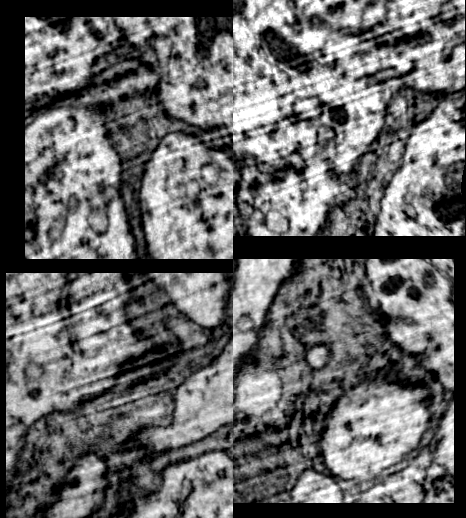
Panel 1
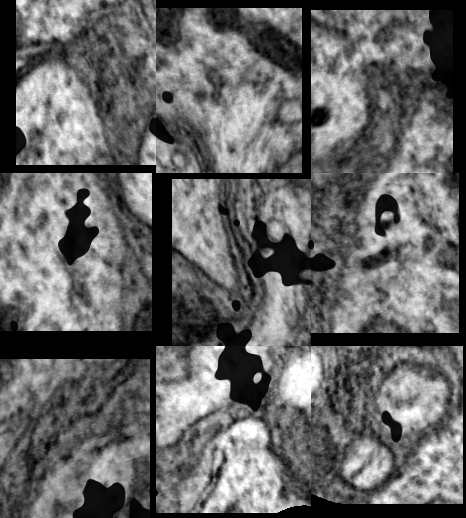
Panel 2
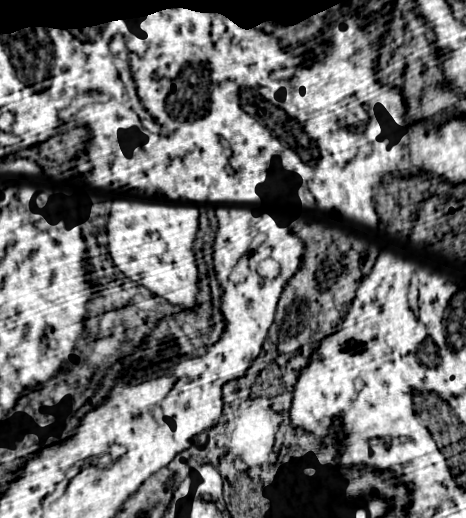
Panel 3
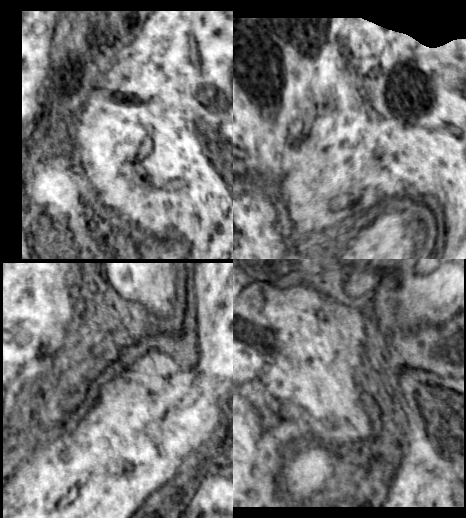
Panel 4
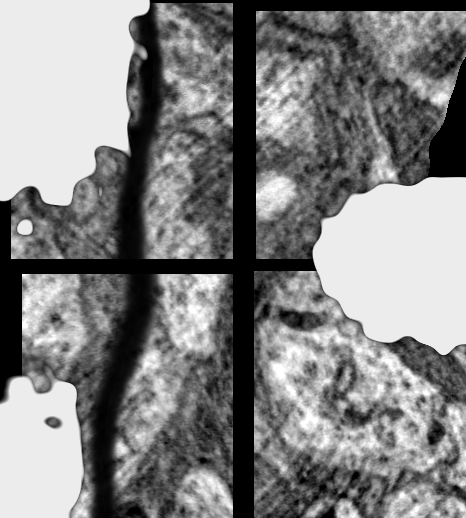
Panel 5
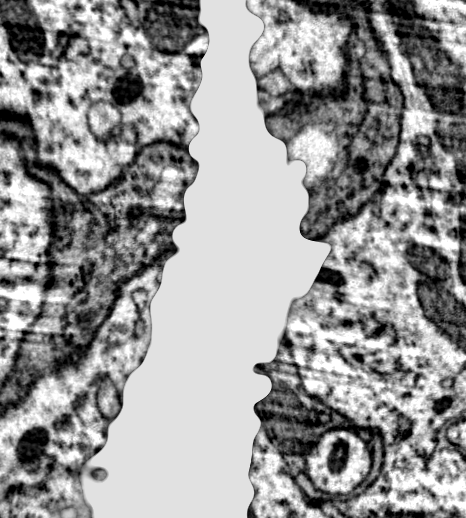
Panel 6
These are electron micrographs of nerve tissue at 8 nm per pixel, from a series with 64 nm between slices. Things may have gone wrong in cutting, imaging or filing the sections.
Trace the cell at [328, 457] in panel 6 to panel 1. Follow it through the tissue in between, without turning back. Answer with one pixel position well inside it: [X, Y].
[315, 495]

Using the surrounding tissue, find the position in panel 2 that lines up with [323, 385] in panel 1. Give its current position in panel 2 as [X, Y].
[356, 357]

